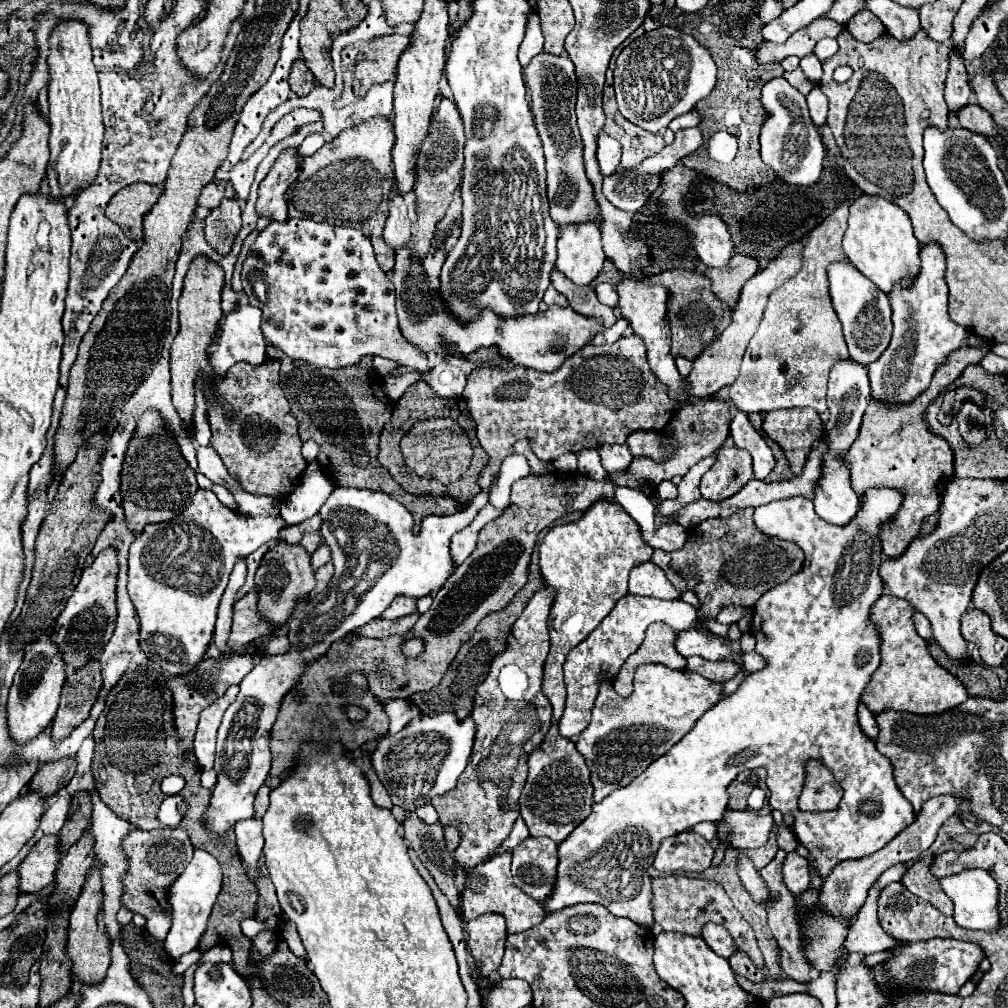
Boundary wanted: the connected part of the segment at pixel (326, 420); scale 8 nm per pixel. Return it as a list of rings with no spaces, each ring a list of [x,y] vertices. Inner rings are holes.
[[[268,344],[266,348],[268,358],[276,358],[280,362],[280,388],[284,390],[292,414],[298,420],[298,432],[302,440],[312,438],[320,450],[326,454],[326,468],[338,486],[352,486],[352,488],[368,488],[368,490],[382,490],[394,500],[402,502],[410,514],[420,522],[424,516],[448,516],[464,506],[454,502],[452,498],[438,496],[438,498],[422,498],[408,494],[394,478],[384,470],[378,460],[378,436],[392,416],[392,404],[382,390],[382,378],[372,368],[372,358],[364,356],[360,364],[348,368],[316,368],[312,364],[304,364],[304,360],[292,360],[284,356],[274,346]]]

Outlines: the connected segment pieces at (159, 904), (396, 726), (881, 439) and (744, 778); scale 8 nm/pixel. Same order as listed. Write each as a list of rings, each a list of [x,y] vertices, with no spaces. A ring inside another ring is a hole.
[[[134,828],[122,840],[122,852],[128,860],[128,872],[124,874],[124,896],[120,896],[120,902],[130,912],[138,912],[148,920],[146,930],[152,938],[164,940],[172,926],[166,892],[192,860],[194,846],[182,828],[158,828],[152,832]]]
[[[388,700],[384,710],[388,712],[390,732],[392,734],[400,732],[412,718],[416,718],[420,714],[418,706],[414,702],[410,702],[410,700]]]
[[[958,348],[948,356],[940,368],[936,368],[930,386],[916,398],[912,404],[886,404],[880,400],[870,398],[870,404],[864,412],[864,420],[860,426],[860,432],[856,440],[852,442],[852,448],[840,456],[850,468],[850,480],[854,492],[862,498],[868,488],[880,486],[880,488],[896,488],[904,492],[902,506],[898,514],[880,526],[880,540],[882,540],[882,552],[888,558],[896,558],[904,552],[904,548],[918,536],[920,524],[926,516],[934,514],[940,508],[944,488],[954,478],[952,474],[952,450],[948,442],[928,430],[924,412],[930,406],[930,402],[948,388],[968,364],[978,364],[982,356],[988,352],[988,348]]]
[[[756,768],[756,770],[744,770],[738,774],[738,778],[728,786],[728,808],[730,810],[746,810],[746,798],[752,792],[752,788],[762,788],[766,790],[764,784],[766,778],[766,770],[764,768]]]

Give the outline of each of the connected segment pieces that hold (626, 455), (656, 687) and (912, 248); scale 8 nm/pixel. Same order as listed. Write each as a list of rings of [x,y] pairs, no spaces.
[[[604,444],[600,446],[600,458],[608,472],[624,472],[632,462],[632,452],[628,452],[626,444]]]
[[[646,664],[636,672],[634,692],[628,698],[622,698],[614,692],[608,672],[604,672],[604,680],[592,708],[590,726],[576,740],[576,748],[590,768],[594,802],[604,800],[620,786],[628,786],[658,756],[666,754],[694,726],[694,722],[720,700],[720,694],[722,684],[710,682],[700,674],[670,670],[662,664]]]
[[[862,194],[850,202],[848,230],[844,234],[842,248],[846,258],[886,294],[894,282],[906,284],[906,280],[916,276],[920,266],[920,242],[912,232],[908,214],[890,200],[884,200],[884,196]]]

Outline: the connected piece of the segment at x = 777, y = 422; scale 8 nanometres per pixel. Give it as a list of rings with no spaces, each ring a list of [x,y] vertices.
[[[814,408],[772,410],[764,416],[764,432],[782,450],[794,474],[802,472],[810,448],[822,438],[822,420]]]

